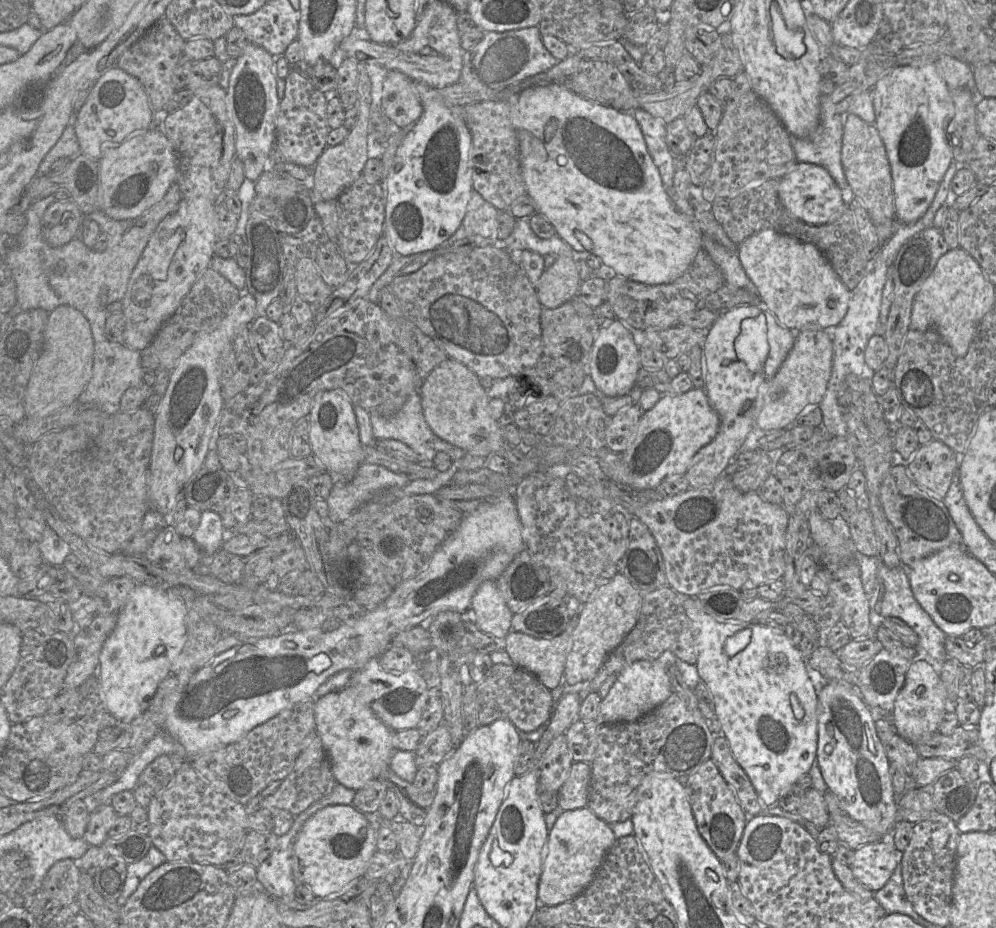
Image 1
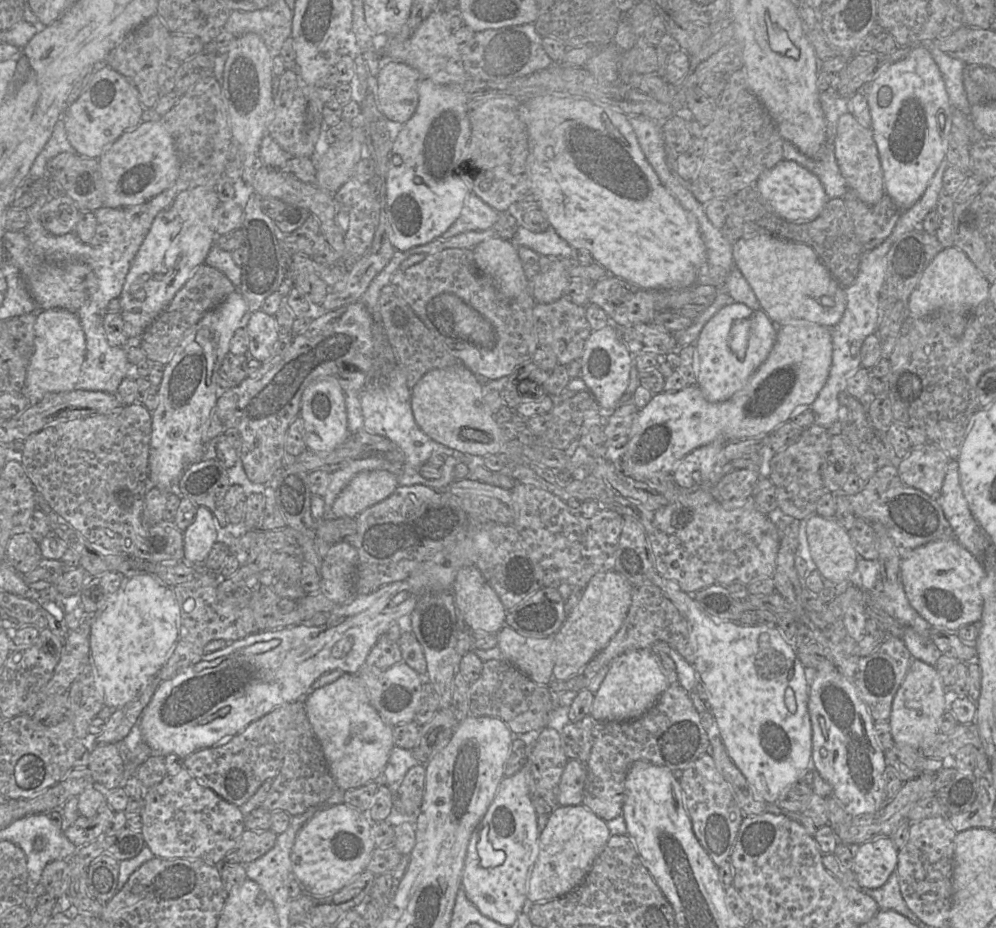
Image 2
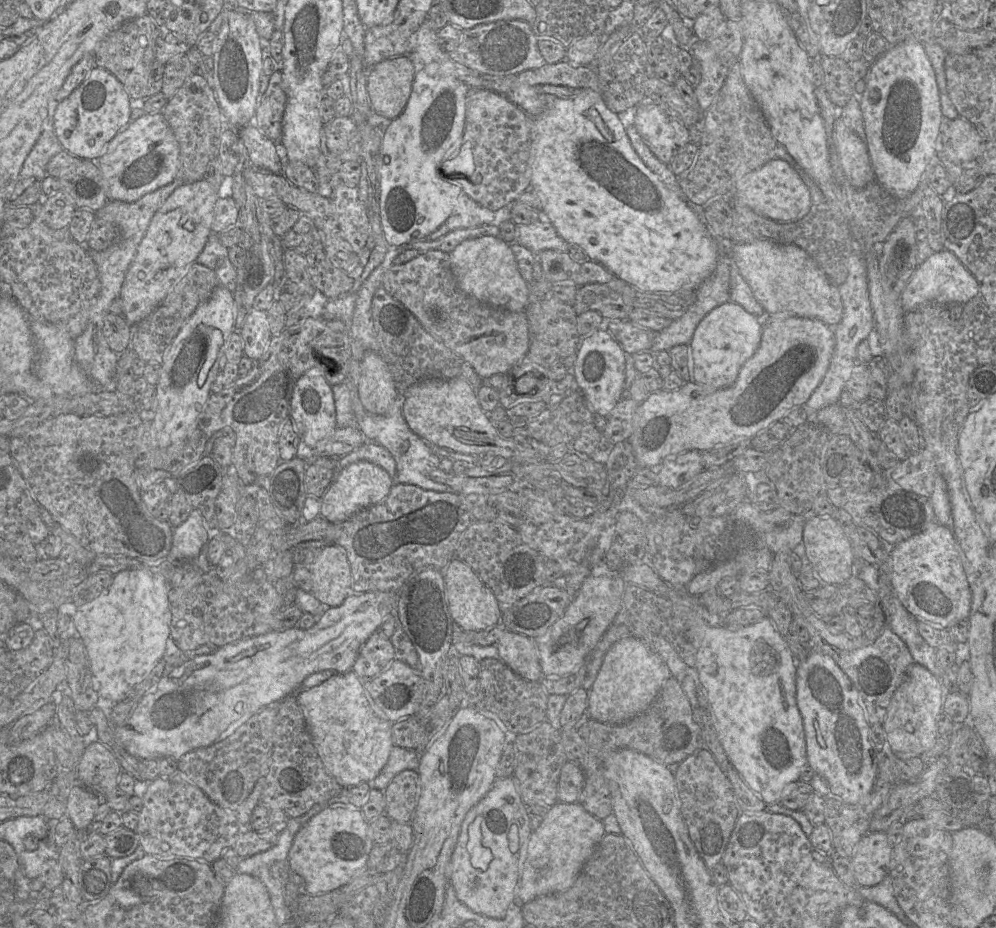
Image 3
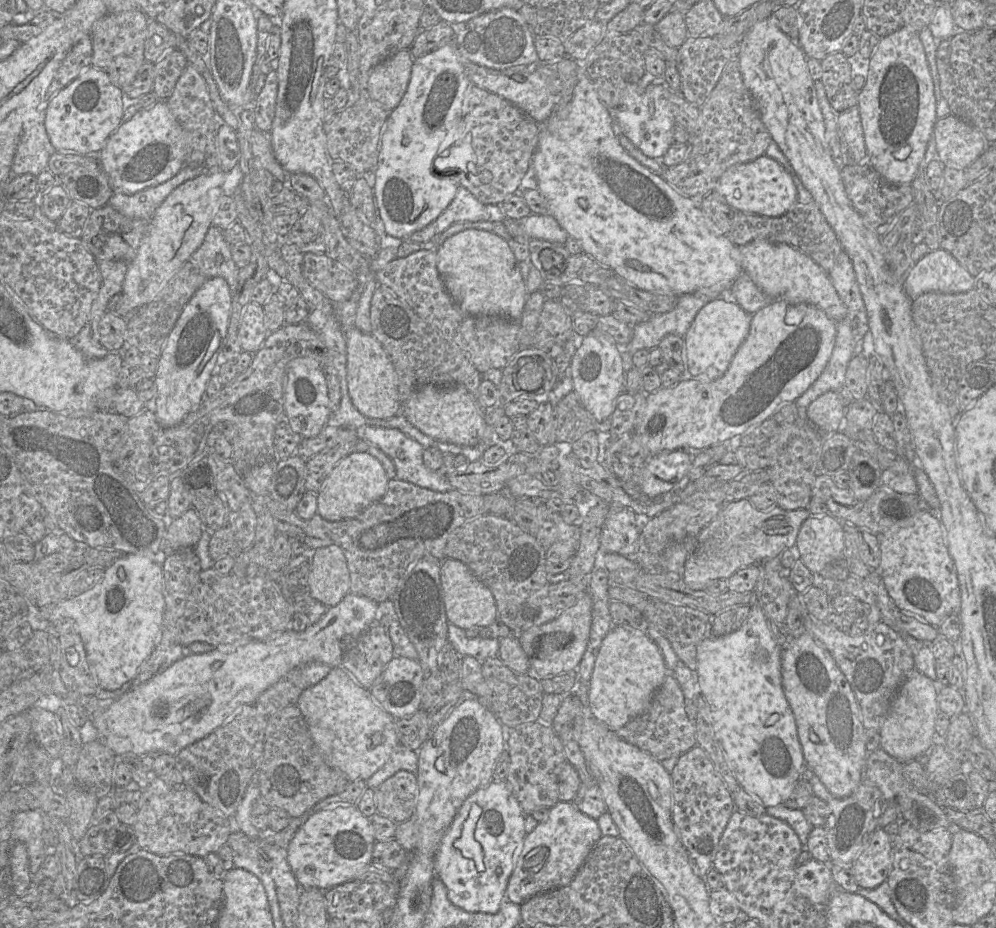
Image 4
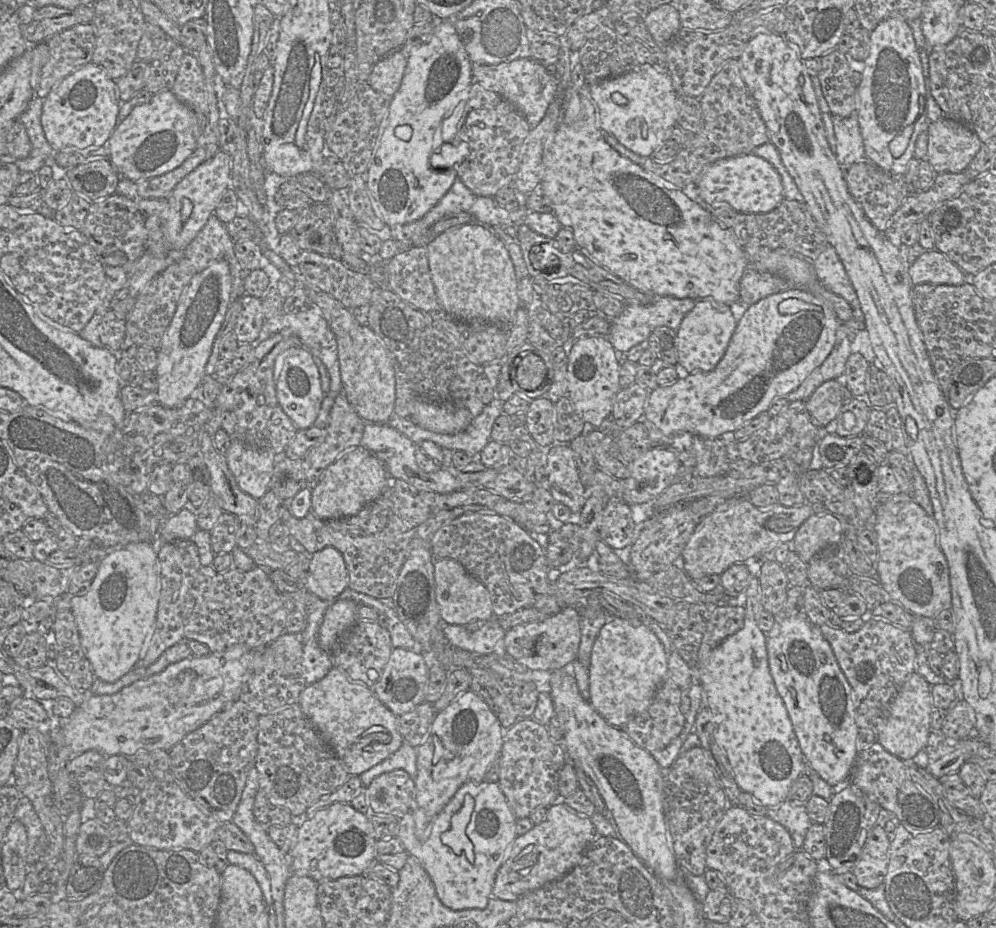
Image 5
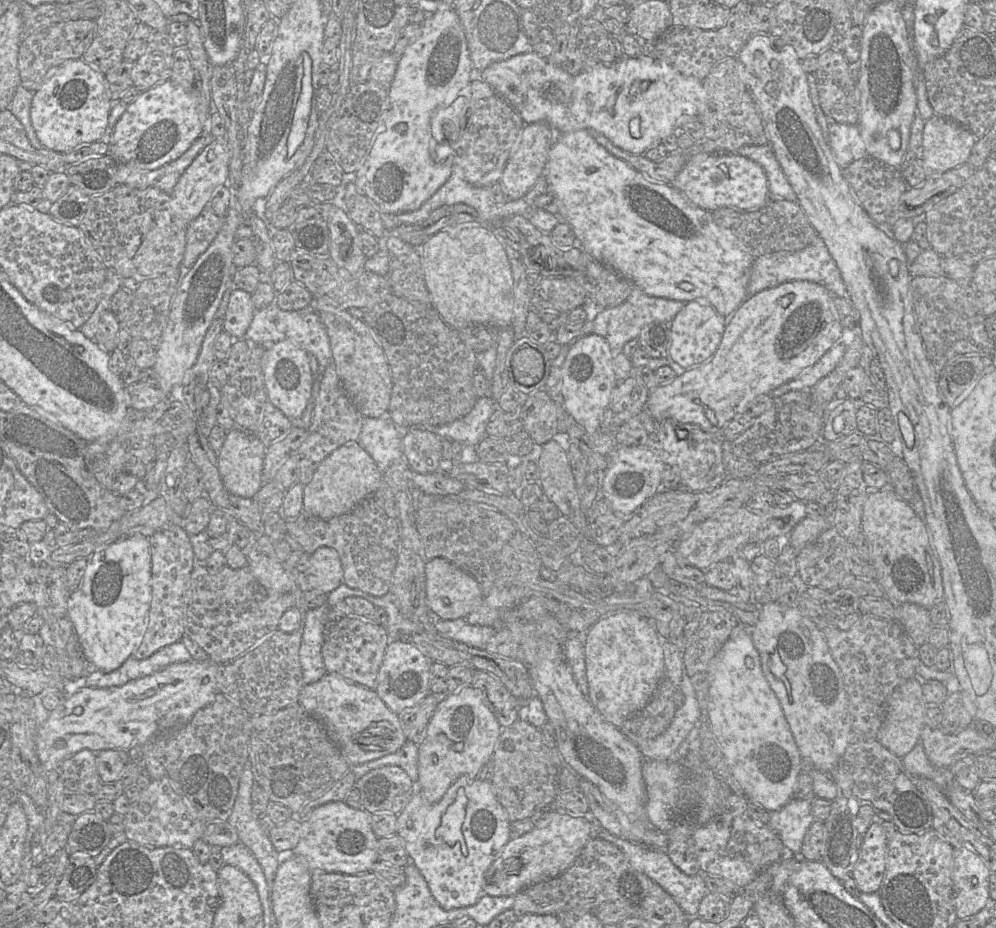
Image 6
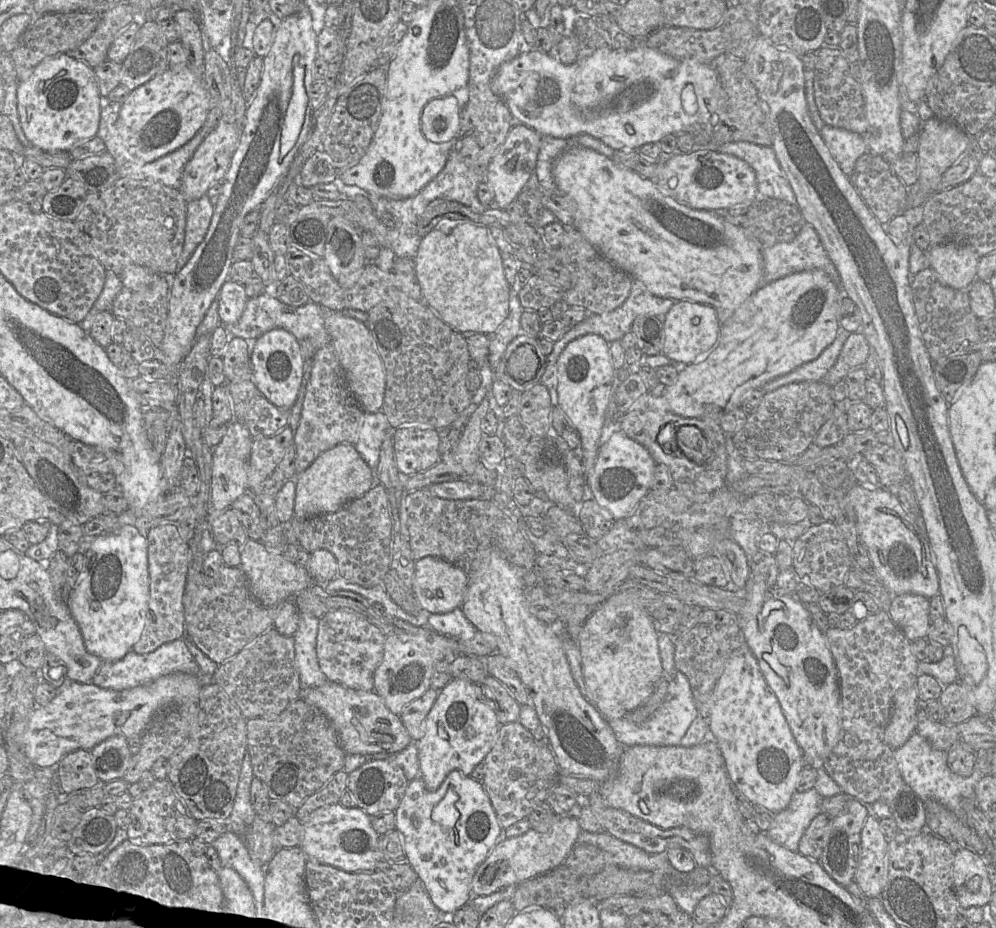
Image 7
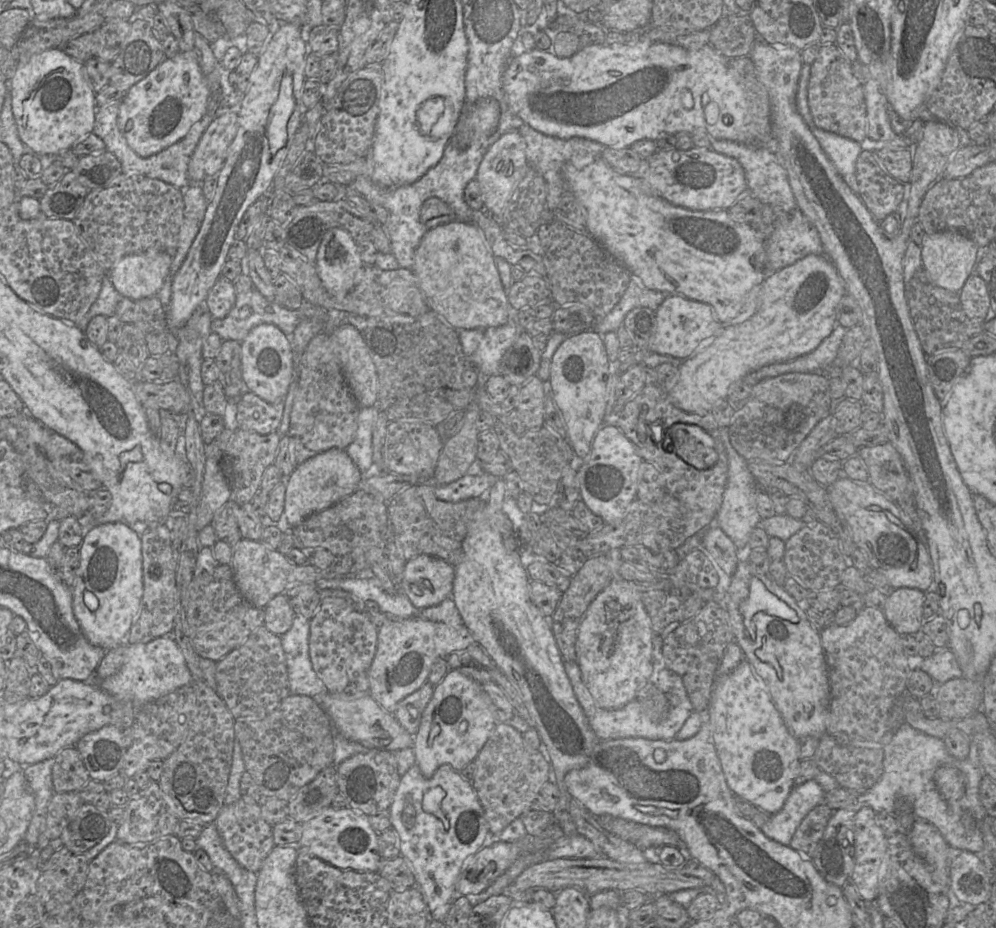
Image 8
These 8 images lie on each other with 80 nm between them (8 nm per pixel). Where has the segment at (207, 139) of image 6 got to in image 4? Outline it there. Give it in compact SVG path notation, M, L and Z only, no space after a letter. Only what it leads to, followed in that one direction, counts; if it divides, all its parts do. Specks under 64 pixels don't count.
M186 164L175 176L159 185L135 194L114 192L108 204L128 217L151 220L160 204L176 187L207 170L204 165Z

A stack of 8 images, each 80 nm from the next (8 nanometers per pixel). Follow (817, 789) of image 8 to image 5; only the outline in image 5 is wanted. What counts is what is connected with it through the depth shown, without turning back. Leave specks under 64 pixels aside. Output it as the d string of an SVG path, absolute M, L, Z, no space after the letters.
M784 801L777 806L767 808L767 816L783 825L789 832L797 850L802 850L806 832L813 823L805 805L796 805Z

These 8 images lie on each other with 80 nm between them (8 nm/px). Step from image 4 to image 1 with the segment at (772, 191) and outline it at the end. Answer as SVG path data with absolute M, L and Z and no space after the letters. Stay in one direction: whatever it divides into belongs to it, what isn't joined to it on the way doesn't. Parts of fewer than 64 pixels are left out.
M797 162L795 166L779 179L779 198L785 209L799 220L812 224L823 225L836 220L846 205L842 191L830 173L816 164Z

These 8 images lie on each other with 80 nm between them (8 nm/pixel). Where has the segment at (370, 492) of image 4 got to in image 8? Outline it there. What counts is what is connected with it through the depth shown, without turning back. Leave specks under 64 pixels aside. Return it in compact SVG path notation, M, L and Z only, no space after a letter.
M331 448L298 464L285 478L283 515L290 527L295 527L313 513L324 510L354 493L363 475L345 449Z

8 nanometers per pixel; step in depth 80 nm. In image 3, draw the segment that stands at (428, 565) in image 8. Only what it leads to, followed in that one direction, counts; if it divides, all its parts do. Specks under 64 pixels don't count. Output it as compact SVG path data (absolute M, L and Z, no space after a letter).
M454 558L443 570L448 610L453 621L463 630L488 630L501 621L502 612L497 599L472 568L465 562Z

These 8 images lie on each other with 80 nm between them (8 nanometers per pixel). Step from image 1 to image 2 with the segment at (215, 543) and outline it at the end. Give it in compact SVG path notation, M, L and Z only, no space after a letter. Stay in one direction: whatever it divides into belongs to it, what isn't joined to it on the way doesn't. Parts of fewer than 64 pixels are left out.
M197 507L194 521L183 531L183 560L189 564L202 564L213 544L219 540L219 530L213 514L205 507Z

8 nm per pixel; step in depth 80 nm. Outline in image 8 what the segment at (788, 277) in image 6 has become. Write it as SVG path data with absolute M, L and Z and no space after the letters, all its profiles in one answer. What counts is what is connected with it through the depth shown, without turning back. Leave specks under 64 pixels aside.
M798 208L785 212L788 212L788 219L777 227L765 242L765 278L770 276L773 272L792 265L808 255L826 256L819 234L809 219Z

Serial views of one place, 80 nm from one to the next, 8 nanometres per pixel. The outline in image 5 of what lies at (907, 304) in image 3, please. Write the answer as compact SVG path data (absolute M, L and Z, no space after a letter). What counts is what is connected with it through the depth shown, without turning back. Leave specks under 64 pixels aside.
M936 248L925 251L908 269L913 285L922 283L960 285L970 281L969 276Z

